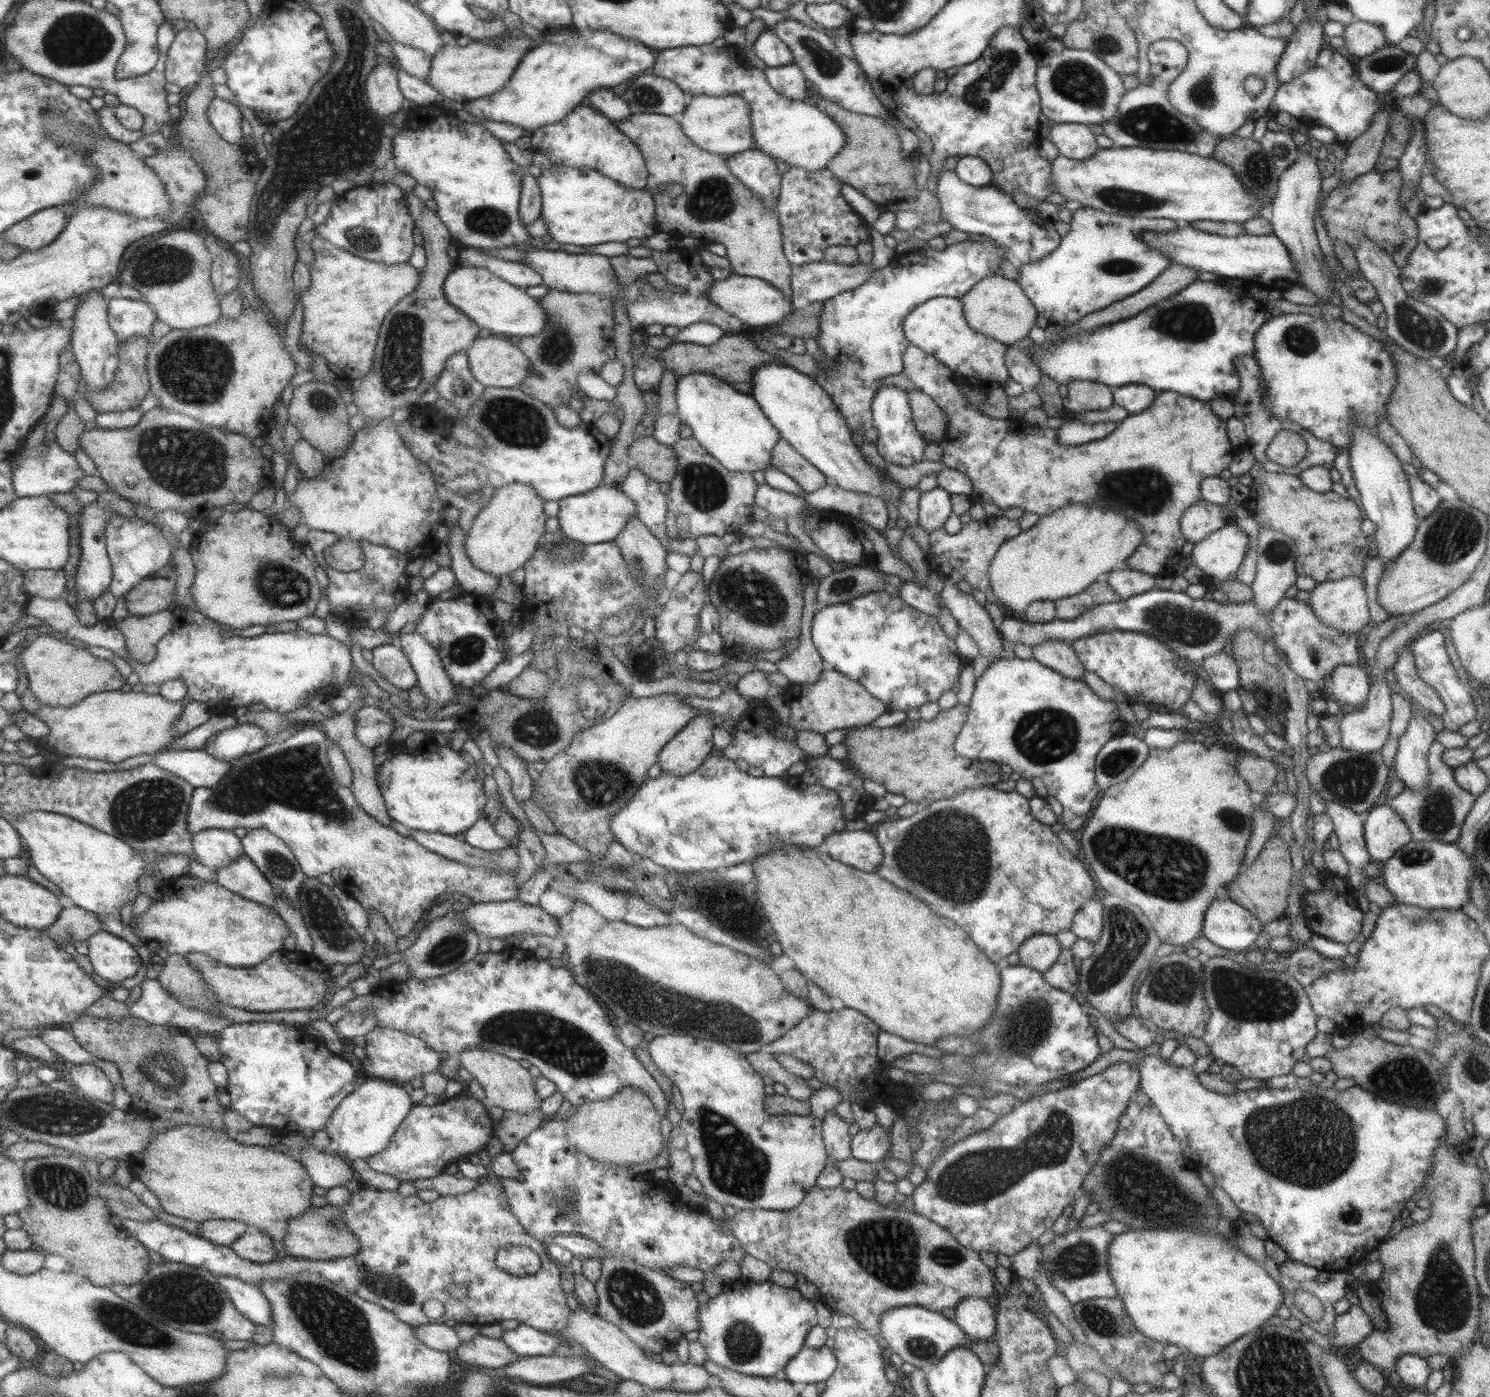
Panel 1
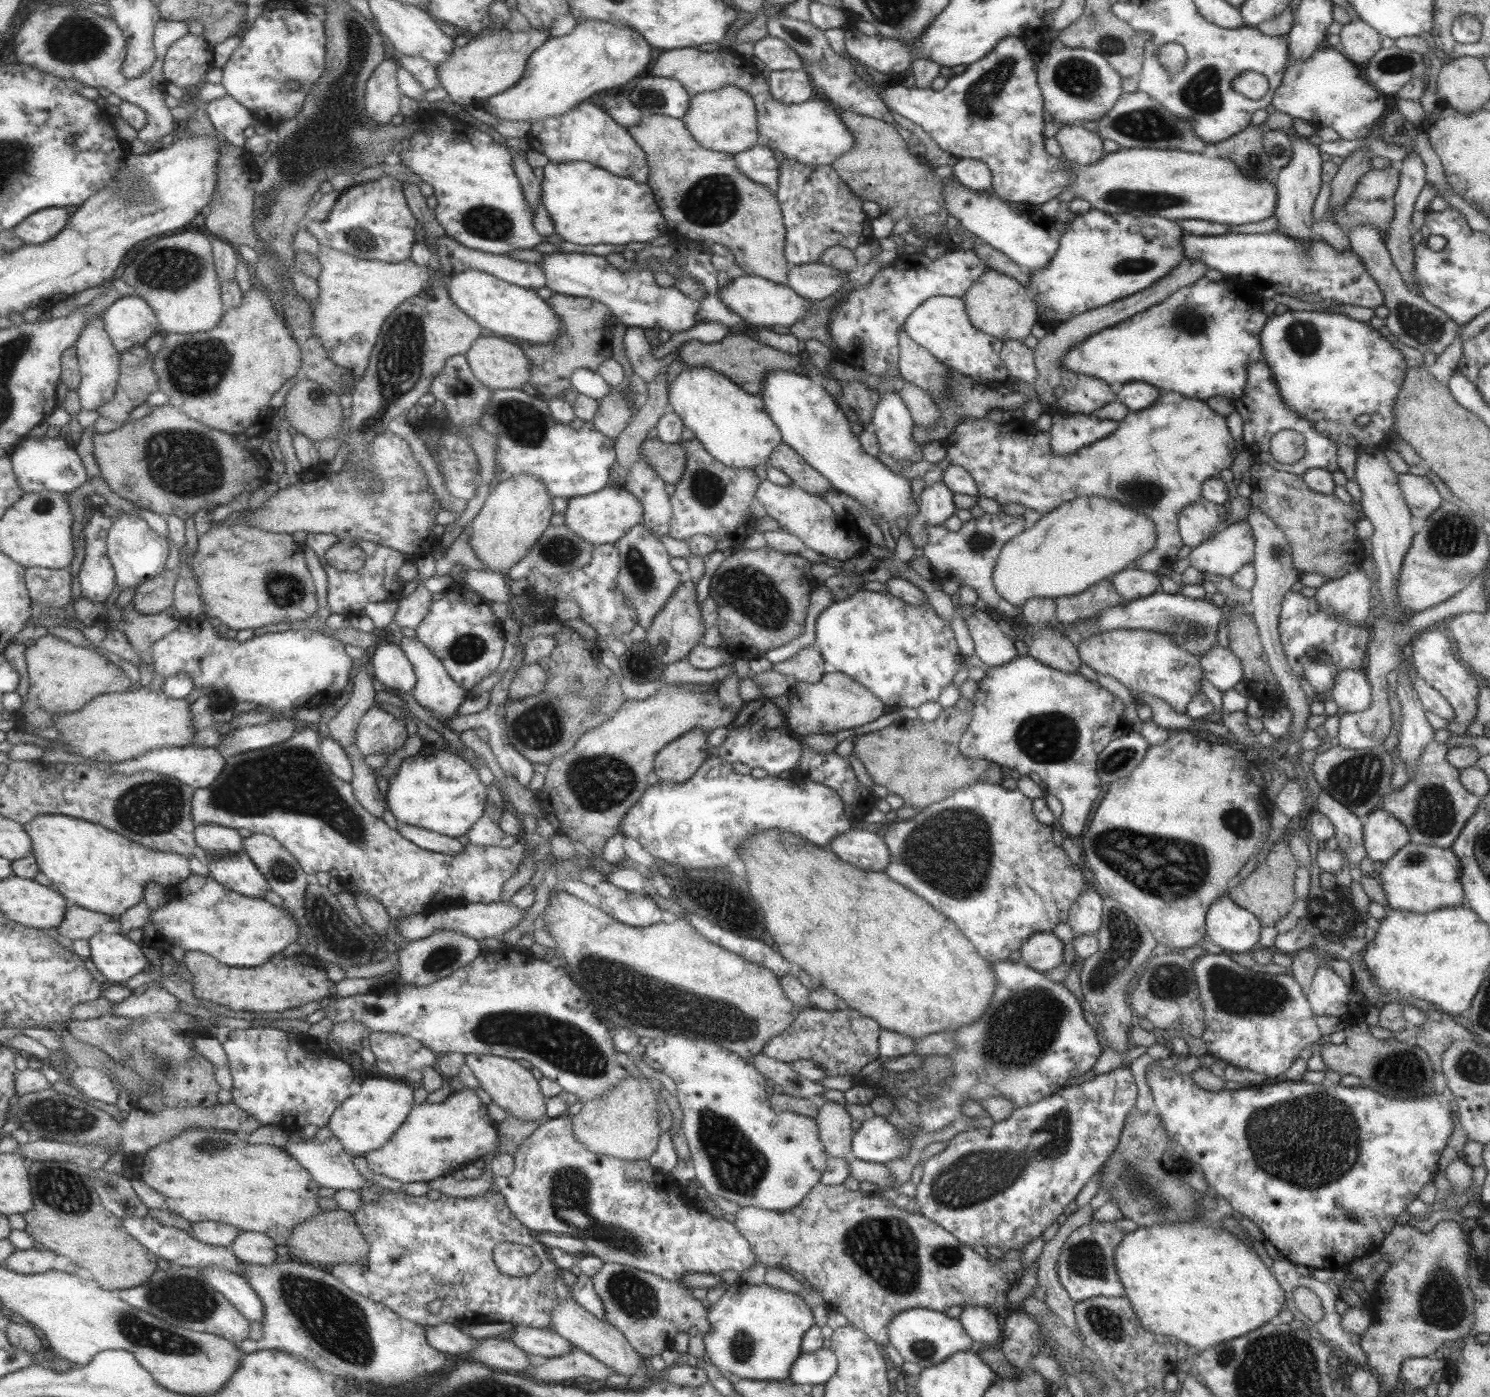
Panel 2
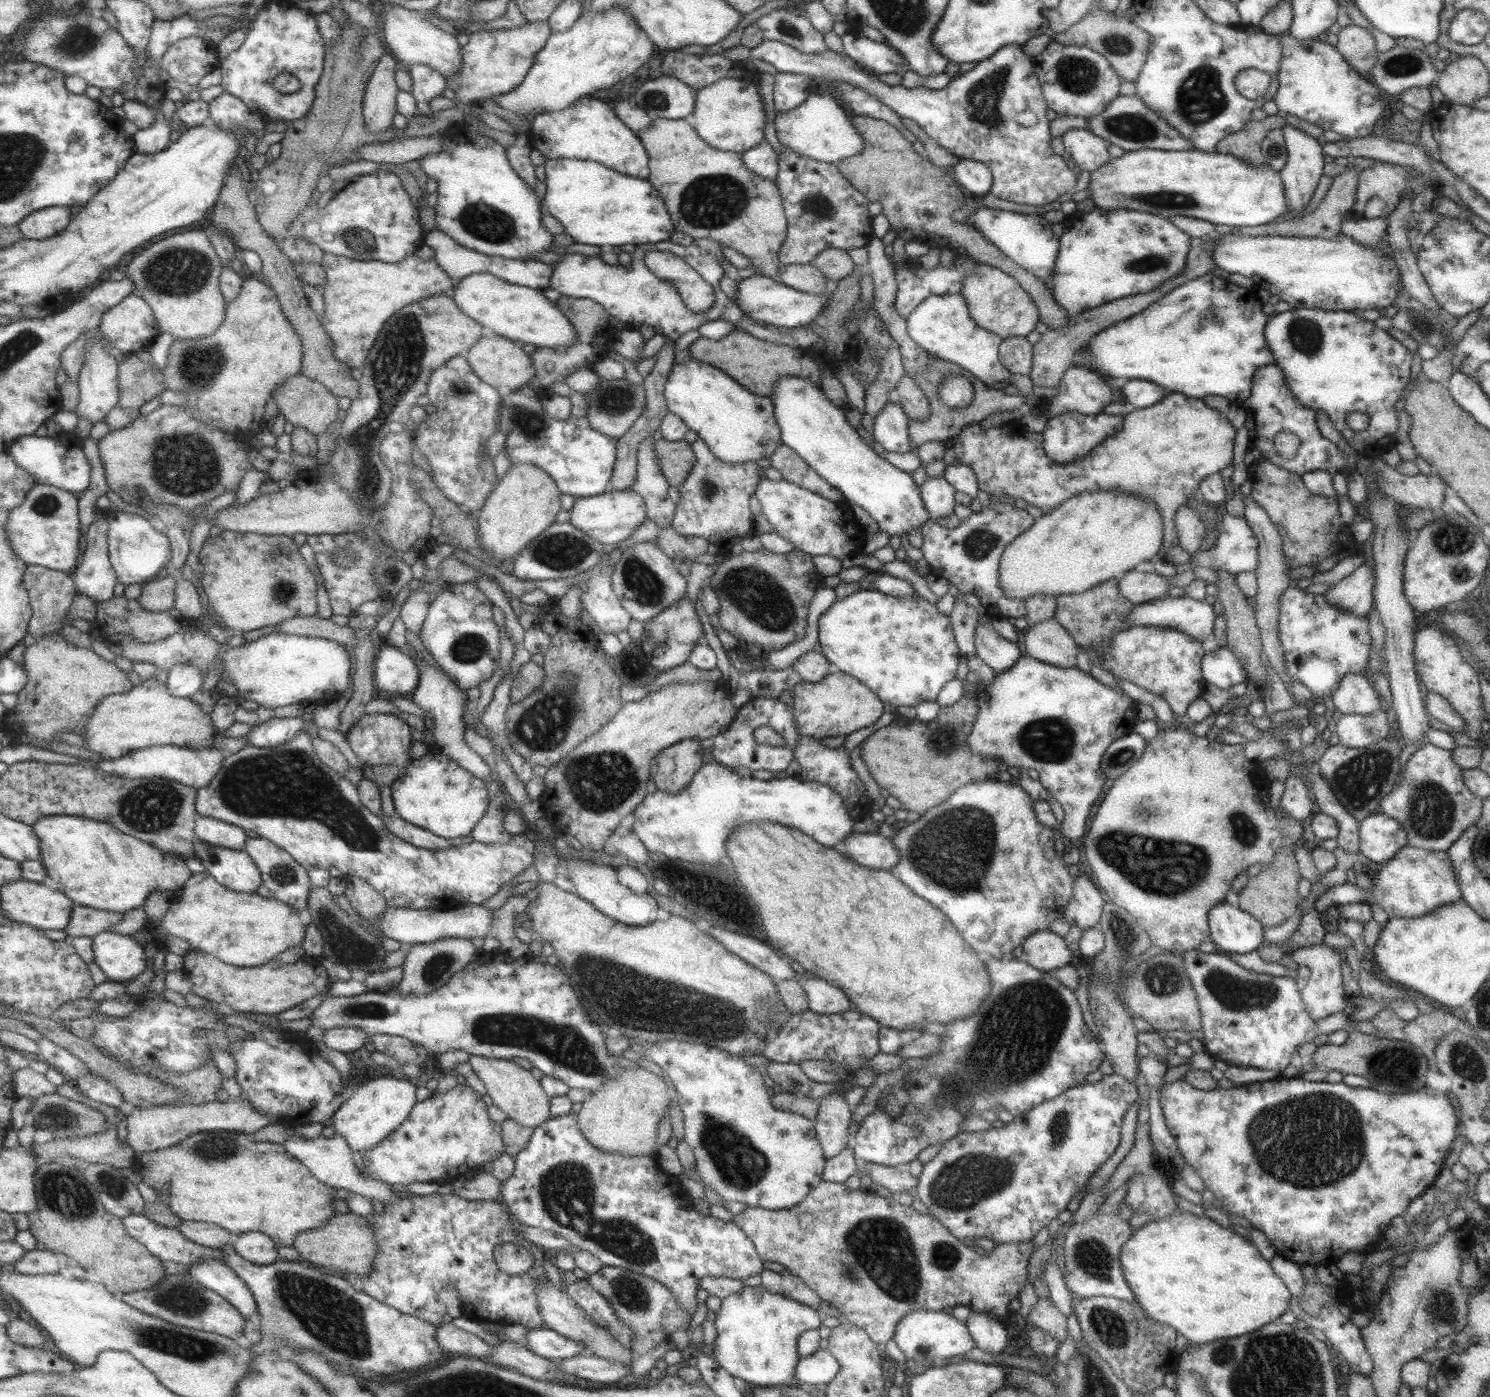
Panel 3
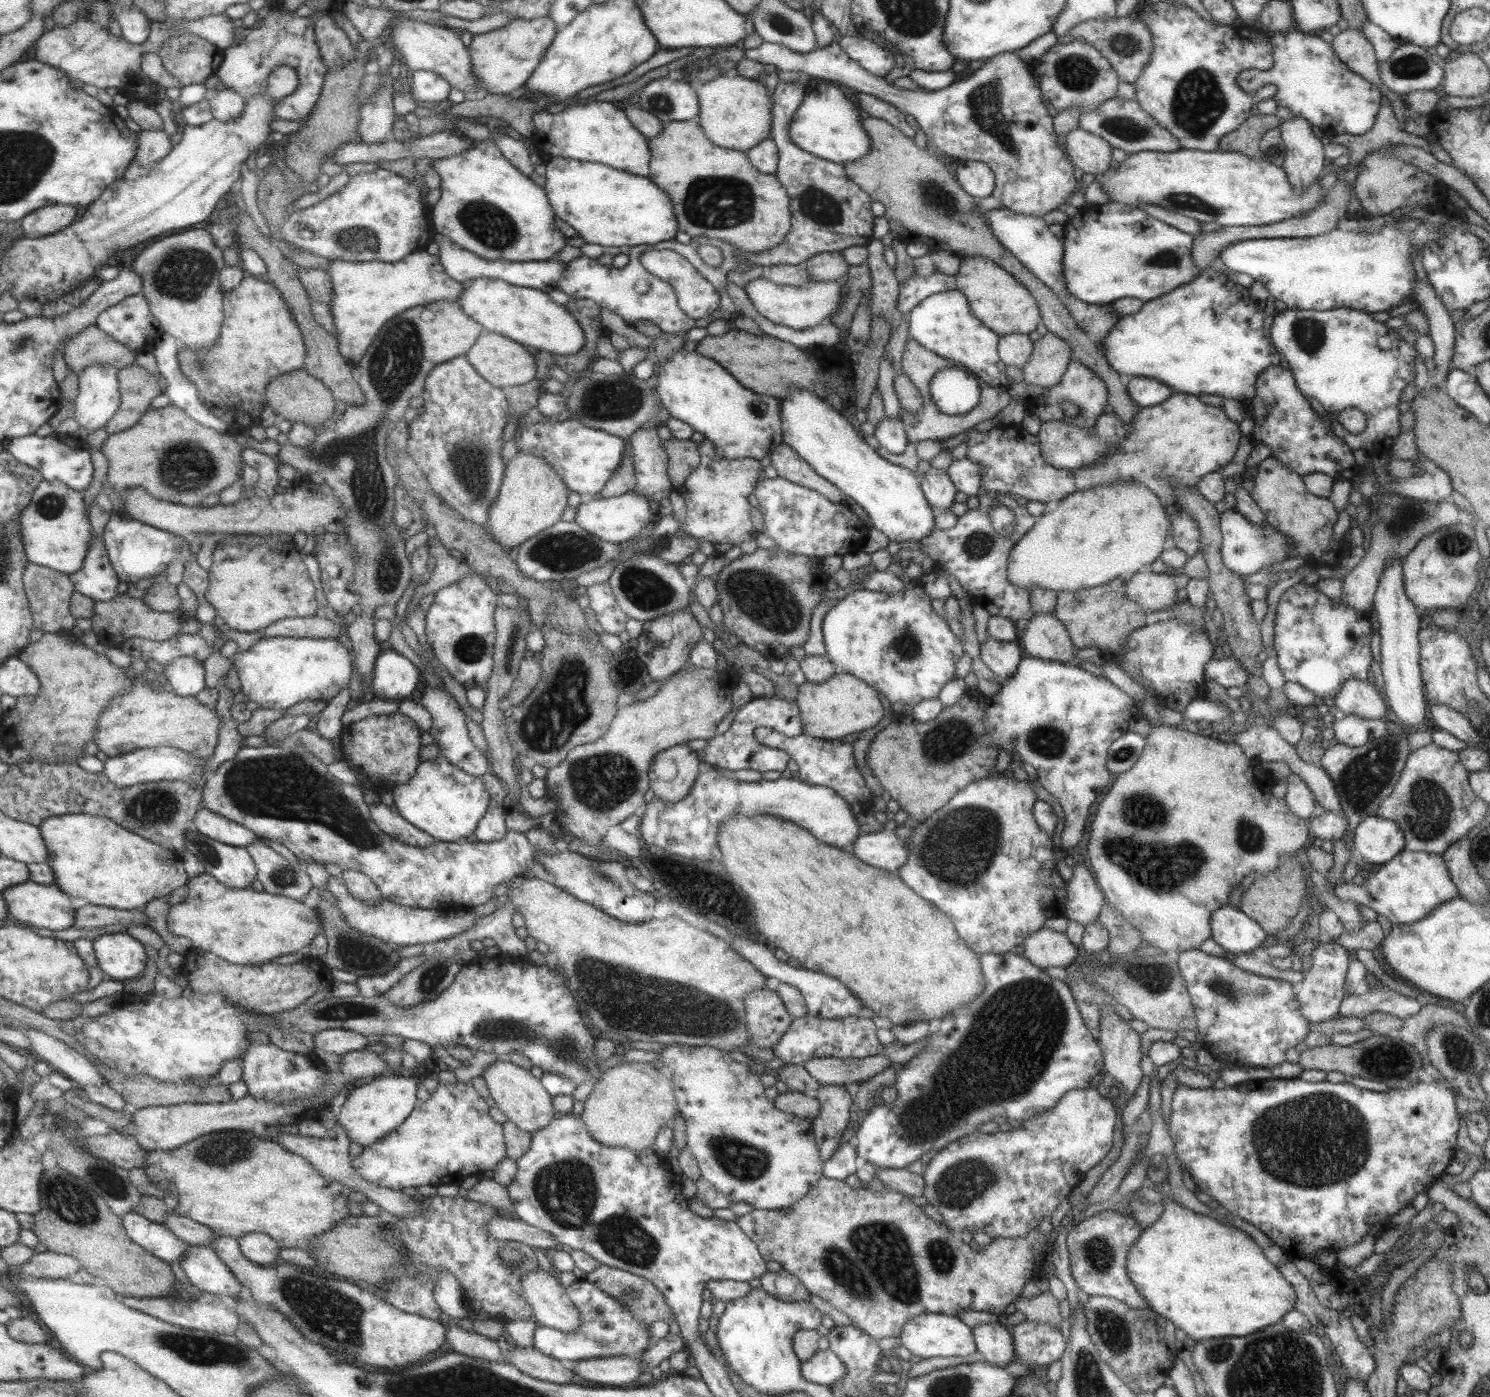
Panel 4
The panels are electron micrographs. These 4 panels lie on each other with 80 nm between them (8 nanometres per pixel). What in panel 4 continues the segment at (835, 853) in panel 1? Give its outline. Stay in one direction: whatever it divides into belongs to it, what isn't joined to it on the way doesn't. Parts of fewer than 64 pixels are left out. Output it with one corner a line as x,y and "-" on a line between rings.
895,821
893,824
883,824
880,832
859,834
848,850
862,863
886,871
896,871
907,858
905,844
895,836

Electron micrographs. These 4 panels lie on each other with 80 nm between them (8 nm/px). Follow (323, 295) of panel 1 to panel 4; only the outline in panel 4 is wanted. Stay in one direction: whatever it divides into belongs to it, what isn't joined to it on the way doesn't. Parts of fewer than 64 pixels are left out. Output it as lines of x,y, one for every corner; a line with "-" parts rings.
424,250
413,252
393,263
333,260
329,261
327,271
335,284
330,307
340,340
341,355
357,364
391,316
417,305
443,300
457,302
466,287
447,276
437,256
431,256

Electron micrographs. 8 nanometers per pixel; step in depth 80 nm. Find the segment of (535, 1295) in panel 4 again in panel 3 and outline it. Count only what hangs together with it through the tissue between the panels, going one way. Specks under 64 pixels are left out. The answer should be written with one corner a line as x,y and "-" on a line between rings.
548,1280
544,1286
539,1285
536,1287
538,1288
539,1316
543,1320
543,1327
554,1330
557,1334
573,1342
580,1342
584,1346
585,1352
589,1352
599,1358
610,1360
611,1362
620,1362
620,1364
630,1364
629,1350
623,1348
605,1329
593,1324
589,1320
589,1316
573,1302
573,1299
563,1291
563,1288
560,1291
555,1289

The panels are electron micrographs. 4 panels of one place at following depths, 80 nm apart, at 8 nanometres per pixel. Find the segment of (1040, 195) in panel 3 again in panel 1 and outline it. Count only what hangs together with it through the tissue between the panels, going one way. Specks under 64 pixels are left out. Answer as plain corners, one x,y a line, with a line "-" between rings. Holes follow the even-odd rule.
1005,24
993,33
981,56
969,64
956,67
957,72
946,78
947,86
944,91
915,94
913,89
902,86
890,94
896,104
896,110
901,110
930,138
932,152
927,155
930,176
939,171
941,163
949,156
976,156
985,161
991,169
993,184
1011,198
1013,190
1036,198
1037,202
1042,202
1045,196
1051,194
1052,184
1049,180
1051,163
1037,155
1037,148
1041,142
1037,116
1042,112
1035,84
1037,60
1029,47
1019,28
-
761,31
752,44
753,52
768,67
778,67
792,61
792,52
778,36
768,31

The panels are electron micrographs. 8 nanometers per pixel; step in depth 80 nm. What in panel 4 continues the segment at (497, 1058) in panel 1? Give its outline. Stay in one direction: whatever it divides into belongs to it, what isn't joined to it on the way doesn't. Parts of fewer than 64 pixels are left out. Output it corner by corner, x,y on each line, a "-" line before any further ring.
501,1058
486,1065
480,1076
485,1081
495,1107
519,1130
533,1133
557,1116
553,1110
552,1096
545,1092
541,1081
531,1075
528,1070

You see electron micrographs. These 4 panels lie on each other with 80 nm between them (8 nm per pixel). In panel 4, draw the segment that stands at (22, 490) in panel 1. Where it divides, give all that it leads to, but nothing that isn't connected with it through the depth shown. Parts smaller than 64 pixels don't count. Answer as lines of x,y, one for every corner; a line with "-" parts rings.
37,433
12,439
7,450
13,453
23,464
36,468
43,473
44,479
51,482
60,480
66,482
73,490
85,490
93,482
93,462
91,451
86,441
72,437
71,434
55,433
49,436
39,436

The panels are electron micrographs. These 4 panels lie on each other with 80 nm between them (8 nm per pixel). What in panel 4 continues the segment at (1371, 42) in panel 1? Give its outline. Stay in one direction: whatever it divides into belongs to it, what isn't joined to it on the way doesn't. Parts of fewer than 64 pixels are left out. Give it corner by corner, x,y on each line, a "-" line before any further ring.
1347,28
1330,42
1333,52
1345,66
1372,85
1383,86
1378,75
1378,62
1369,39
1355,28

